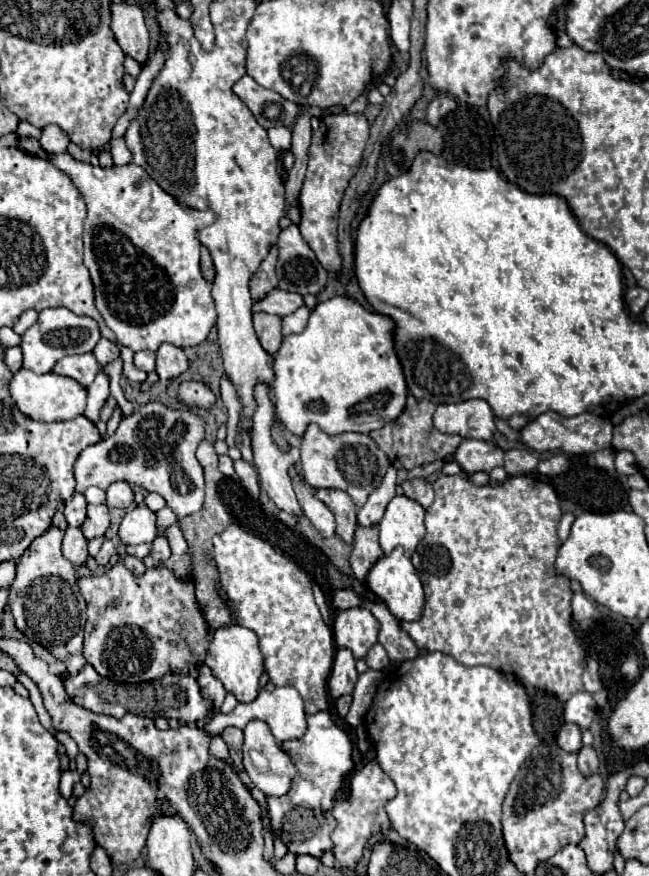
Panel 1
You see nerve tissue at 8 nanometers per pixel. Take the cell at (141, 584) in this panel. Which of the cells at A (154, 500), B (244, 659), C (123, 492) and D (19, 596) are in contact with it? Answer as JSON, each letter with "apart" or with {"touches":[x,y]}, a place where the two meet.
{"A":"apart","B":{"touches":[206,651]},"C":"apart","D":{"touches":[85,621]}}

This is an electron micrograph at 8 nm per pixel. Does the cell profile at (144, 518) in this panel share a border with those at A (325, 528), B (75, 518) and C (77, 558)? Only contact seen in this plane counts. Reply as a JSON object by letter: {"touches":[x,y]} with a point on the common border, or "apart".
{"A":"apart","B":"apart","C":"apart"}

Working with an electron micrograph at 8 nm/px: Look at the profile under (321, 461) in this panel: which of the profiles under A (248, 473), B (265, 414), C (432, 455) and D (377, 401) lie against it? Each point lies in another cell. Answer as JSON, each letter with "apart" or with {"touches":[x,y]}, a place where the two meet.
{"A":"apart","B":{"touches":[299,455]},"C":{"touches":[380,449]},"D":{"touches":[330,433]}}

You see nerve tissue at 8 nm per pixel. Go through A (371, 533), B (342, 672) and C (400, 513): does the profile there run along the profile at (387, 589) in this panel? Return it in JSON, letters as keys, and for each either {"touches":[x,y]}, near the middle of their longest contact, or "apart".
{"A":{"touches":[372,567]},"B":"apart","C":{"touches":[396,547]}}

